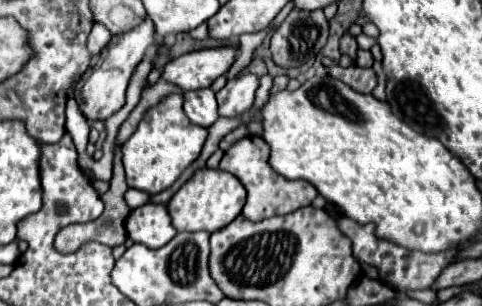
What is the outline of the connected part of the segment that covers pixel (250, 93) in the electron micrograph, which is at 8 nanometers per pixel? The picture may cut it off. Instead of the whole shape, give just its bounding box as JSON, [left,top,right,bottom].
[216,74,260,116]

